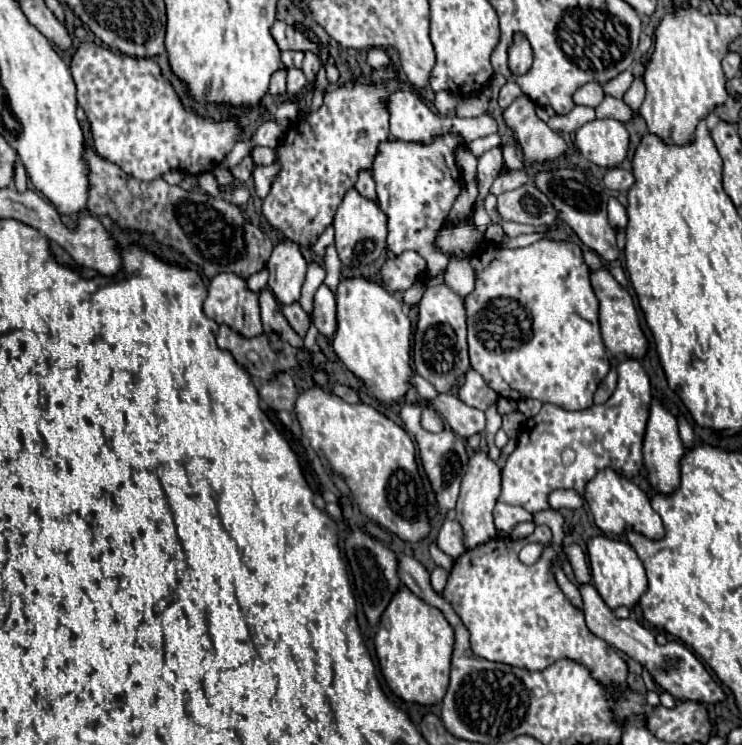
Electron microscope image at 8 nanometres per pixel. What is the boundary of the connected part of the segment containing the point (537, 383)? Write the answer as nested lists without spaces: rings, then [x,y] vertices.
[[[539,240],[517,250],[489,246],[483,254],[475,254],[471,264],[477,274],[475,292],[465,298],[471,366],[503,398],[535,398],[565,410],[591,408],[593,394],[611,364],[601,340],[600,325],[595,326],[579,316],[575,308],[577,298],[595,294],[590,282],[590,269],[583,262],[581,248],[565,240]]]

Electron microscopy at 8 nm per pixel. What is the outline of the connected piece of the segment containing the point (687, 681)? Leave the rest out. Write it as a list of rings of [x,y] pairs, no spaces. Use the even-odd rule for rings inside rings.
[[[579,584],[579,592],[583,596],[583,604],[585,604],[585,622],[587,628],[603,638],[607,644],[615,646],[617,650],[625,652],[629,658],[633,658],[635,662],[639,662],[655,680],[657,686],[661,686],[665,692],[669,692],[675,700],[693,700],[693,702],[705,702],[705,704],[713,704],[713,702],[721,702],[725,698],[723,690],[719,684],[715,684],[715,680],[711,678],[711,674],[705,670],[705,666],[697,660],[697,656],[681,642],[667,642],[665,646],[659,646],[655,642],[655,636],[643,628],[637,620],[619,620],[613,616],[613,610],[607,608],[607,604],[603,602],[603,598],[599,596],[599,592],[595,590],[593,584]]]

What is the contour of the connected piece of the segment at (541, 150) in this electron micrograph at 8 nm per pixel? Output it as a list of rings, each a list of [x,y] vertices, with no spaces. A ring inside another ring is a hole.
[[[507,82],[503,88],[501,88],[501,94],[499,94],[499,106],[501,108],[507,108],[511,102],[511,106],[503,112],[503,118],[507,122],[507,126],[515,132],[517,136],[517,142],[523,150],[523,162],[525,162],[525,168],[531,168],[533,164],[543,164],[545,160],[557,160],[565,154],[567,150],[567,142],[559,136],[559,132],[553,132],[543,120],[537,118],[535,114],[535,104],[527,98],[527,96],[521,96],[521,88],[515,84],[515,82]],[[519,96],[519,98],[517,98]]]

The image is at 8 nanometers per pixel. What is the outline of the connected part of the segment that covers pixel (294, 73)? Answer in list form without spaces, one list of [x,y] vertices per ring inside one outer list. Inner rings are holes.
[[[289,68],[287,70],[287,94],[297,96],[303,88],[303,72],[299,68]]]

